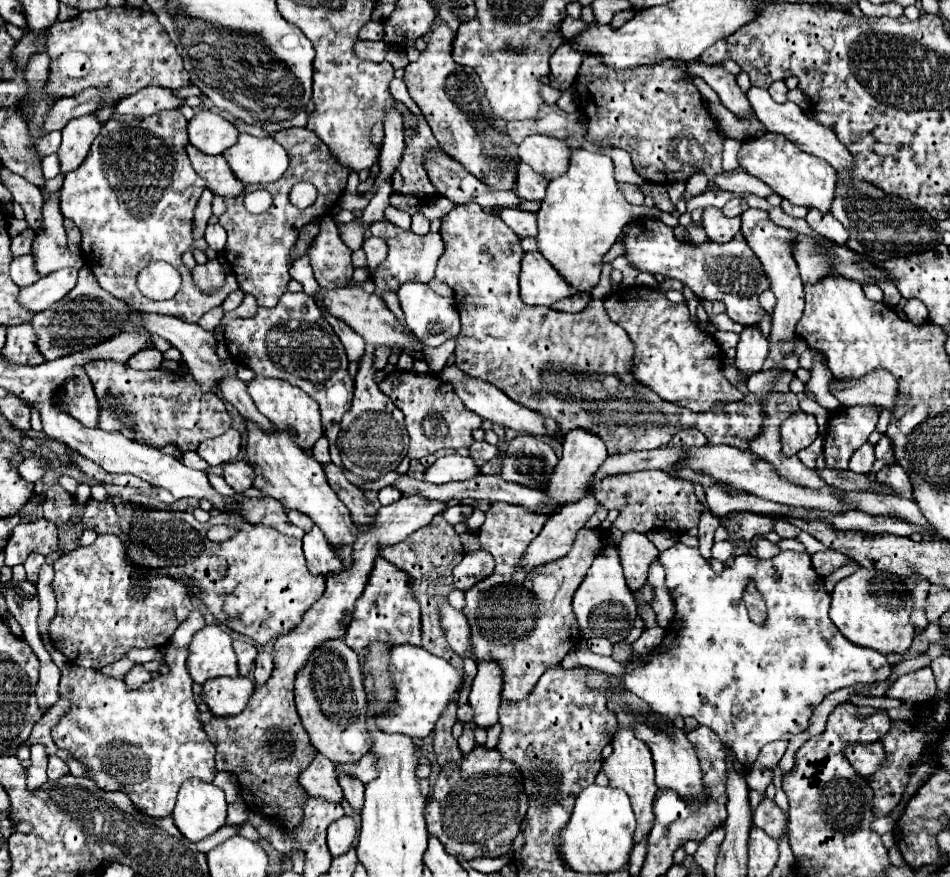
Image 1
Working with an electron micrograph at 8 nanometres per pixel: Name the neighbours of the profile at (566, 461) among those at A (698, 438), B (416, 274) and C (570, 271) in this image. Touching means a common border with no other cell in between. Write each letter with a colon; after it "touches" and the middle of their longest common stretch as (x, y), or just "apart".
A: apart
B: apart
C: apart

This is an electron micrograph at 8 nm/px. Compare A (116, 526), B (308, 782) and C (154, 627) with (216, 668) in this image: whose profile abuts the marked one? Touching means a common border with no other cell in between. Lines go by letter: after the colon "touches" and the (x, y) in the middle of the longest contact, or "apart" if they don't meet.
A: touches (225, 626)
B: apart
C: apart

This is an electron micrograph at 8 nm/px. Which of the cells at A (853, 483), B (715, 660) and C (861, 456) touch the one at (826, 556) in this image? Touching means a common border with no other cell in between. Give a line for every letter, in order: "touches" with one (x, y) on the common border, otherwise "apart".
A: apart
B: touches (813, 567)
C: apart

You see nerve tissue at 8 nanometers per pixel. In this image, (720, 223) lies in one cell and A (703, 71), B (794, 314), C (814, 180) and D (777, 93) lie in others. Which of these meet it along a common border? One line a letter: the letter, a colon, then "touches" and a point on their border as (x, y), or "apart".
A: apart
B: touches (740, 223)
C: apart
D: apart

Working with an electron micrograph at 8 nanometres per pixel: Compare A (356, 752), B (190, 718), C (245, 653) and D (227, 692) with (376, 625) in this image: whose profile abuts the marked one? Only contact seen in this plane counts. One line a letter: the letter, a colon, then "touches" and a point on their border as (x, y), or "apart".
A: touches (351, 648)
B: apart
C: apart
D: apart

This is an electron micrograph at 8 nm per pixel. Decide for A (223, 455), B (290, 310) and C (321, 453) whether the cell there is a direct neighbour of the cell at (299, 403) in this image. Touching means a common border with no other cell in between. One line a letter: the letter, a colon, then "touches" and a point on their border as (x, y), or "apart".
A: apart
B: touches (303, 391)
C: touches (316, 441)

